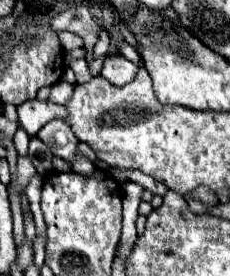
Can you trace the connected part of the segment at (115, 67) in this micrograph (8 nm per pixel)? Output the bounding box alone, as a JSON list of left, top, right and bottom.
[101,55,139,87]

